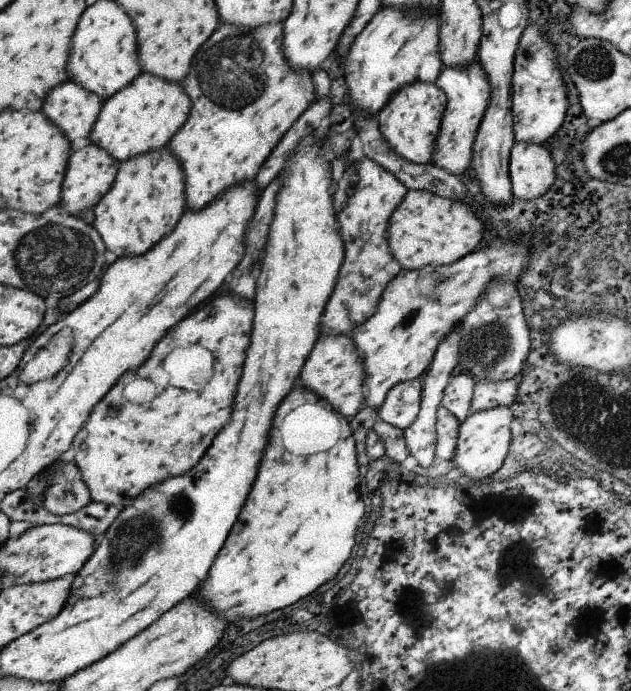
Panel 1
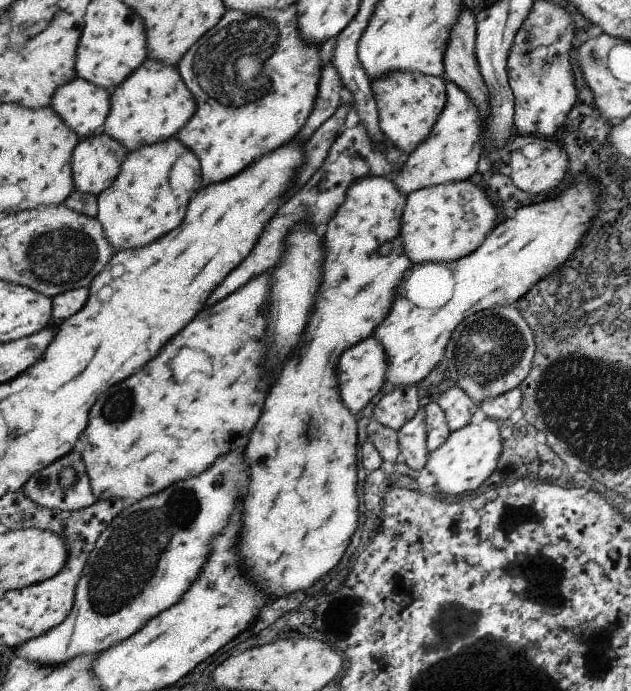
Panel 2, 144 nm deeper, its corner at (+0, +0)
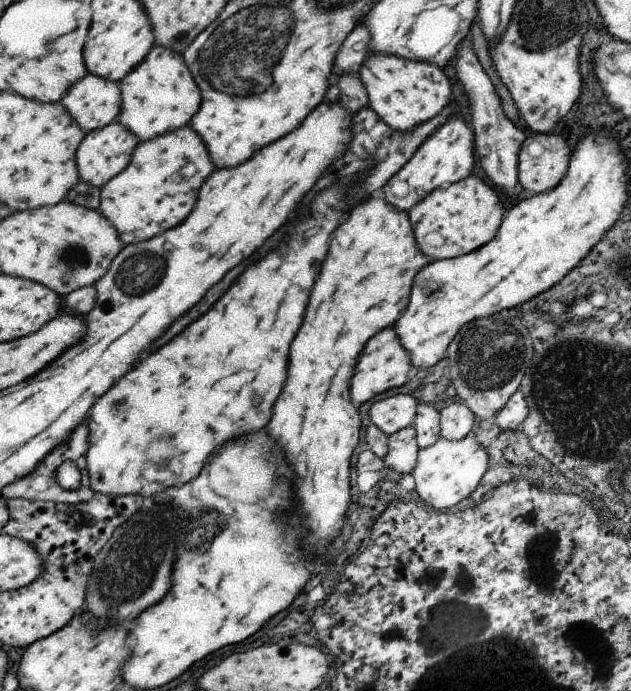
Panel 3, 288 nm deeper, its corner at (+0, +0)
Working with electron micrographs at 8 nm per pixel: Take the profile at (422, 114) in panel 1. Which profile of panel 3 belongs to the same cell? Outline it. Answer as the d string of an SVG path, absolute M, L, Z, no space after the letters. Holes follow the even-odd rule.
M375 54L365 58L357 74L367 90L369 108L397 132L411 132L413 128L433 120L451 98L449 80L437 64L413 62L391 54Z

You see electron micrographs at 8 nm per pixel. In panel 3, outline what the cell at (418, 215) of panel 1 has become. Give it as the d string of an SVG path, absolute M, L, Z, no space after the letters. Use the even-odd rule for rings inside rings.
M467 176L465 180L431 192L415 208L411 208L407 216L421 254L425 254L431 262L453 260L467 256L469 252L477 252L477 248L483 248L497 236L501 228L499 222L505 220L503 204L497 194L489 186L485 190L483 180L477 176Z

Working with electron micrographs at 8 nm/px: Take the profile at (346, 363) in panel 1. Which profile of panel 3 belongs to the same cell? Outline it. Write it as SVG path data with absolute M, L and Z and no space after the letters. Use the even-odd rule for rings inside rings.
M385 328L377 332L369 344L365 344L365 352L361 352L361 360L357 360L357 372L353 372L353 404L361 406L363 402L371 400L373 396L403 386L407 380L407 372L411 370L411 356L403 348L395 328Z

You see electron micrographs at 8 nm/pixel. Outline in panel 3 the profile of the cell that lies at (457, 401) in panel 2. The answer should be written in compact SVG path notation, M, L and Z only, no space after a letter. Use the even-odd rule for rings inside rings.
M445 400L441 402L443 408L439 412L439 436L441 440L449 442L459 442L467 436L467 432L473 430L473 418L475 414L461 402L455 400Z

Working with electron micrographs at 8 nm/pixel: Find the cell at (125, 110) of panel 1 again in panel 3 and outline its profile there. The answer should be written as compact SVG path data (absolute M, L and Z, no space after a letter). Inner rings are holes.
M157 44L145 56L145 60L119 82L119 88L123 100L117 122L133 132L139 142L179 130L197 114L201 106L201 90L197 88L185 60L181 60L181 54Z

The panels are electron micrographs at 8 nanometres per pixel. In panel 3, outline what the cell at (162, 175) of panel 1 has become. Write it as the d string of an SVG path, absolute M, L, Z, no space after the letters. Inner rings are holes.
M191 126L179 128L165 136L139 142L131 156L131 164L101 190L99 212L117 228L123 246L141 244L155 234L161 236L167 228L181 224L195 206L195 198L203 180L213 172L213 164L205 150L205 144ZM191 170L189 176L185 176Z

